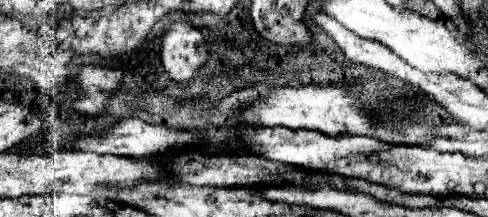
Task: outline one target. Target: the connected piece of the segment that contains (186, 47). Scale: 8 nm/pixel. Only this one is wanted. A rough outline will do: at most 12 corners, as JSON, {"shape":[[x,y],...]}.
{"shape":[[184,22],[162,36],[162,66],[188,84],[208,60],[204,36]]}

